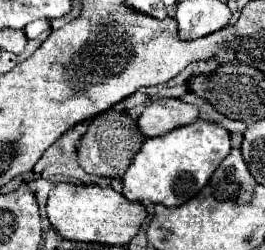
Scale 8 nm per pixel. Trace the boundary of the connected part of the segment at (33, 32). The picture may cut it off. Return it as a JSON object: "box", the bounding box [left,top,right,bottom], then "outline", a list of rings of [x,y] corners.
{"box":[24,19,48,39],"outline":[[[44,19],[42,21],[34,21],[34,23],[30,23],[30,25],[24,27],[24,33],[26,33],[28,39],[36,39],[46,27],[48,27],[48,21],[44,21]]]}

